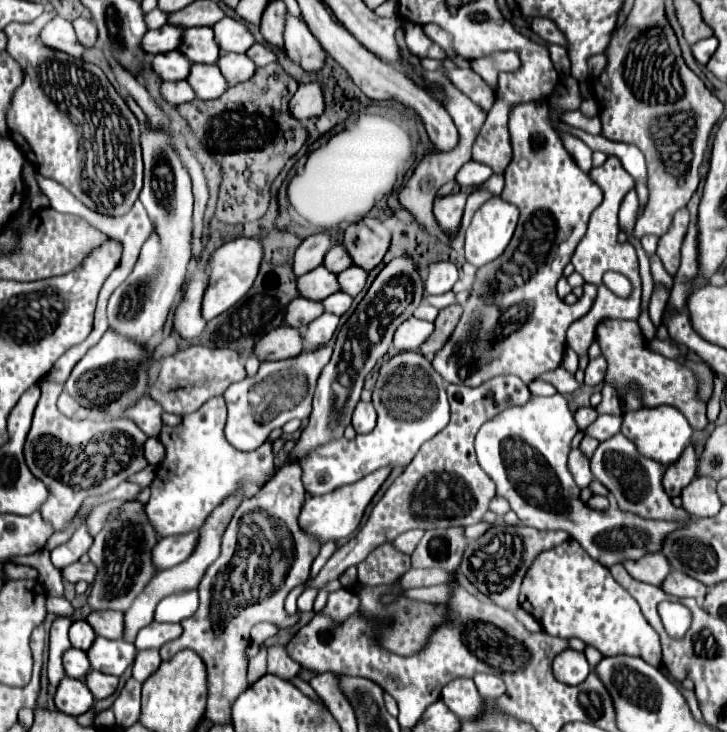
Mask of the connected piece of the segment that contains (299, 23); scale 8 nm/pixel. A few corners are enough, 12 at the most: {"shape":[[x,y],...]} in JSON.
{"shape":[[287,12],[285,52],[303,70],[321,70],[327,54],[303,18]]}

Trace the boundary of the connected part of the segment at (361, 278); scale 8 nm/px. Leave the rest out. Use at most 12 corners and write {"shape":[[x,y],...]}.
{"shape":[[359,266],[339,274],[341,290],[357,296],[369,272]]}

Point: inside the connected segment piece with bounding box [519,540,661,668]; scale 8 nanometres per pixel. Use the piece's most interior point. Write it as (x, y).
(571, 596)

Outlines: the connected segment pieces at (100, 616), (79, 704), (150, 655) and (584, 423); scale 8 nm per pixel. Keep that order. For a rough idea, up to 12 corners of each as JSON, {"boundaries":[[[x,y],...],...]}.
{"boundaries":[[[91,612],[97,636],[123,638],[123,612]],[[65,678],[55,706],[69,716],[91,710],[95,698],[83,680]],[[159,650],[137,652],[133,678],[145,682],[161,664]],[[579,408],[575,422],[579,428],[587,428],[597,420],[595,408]]]}

